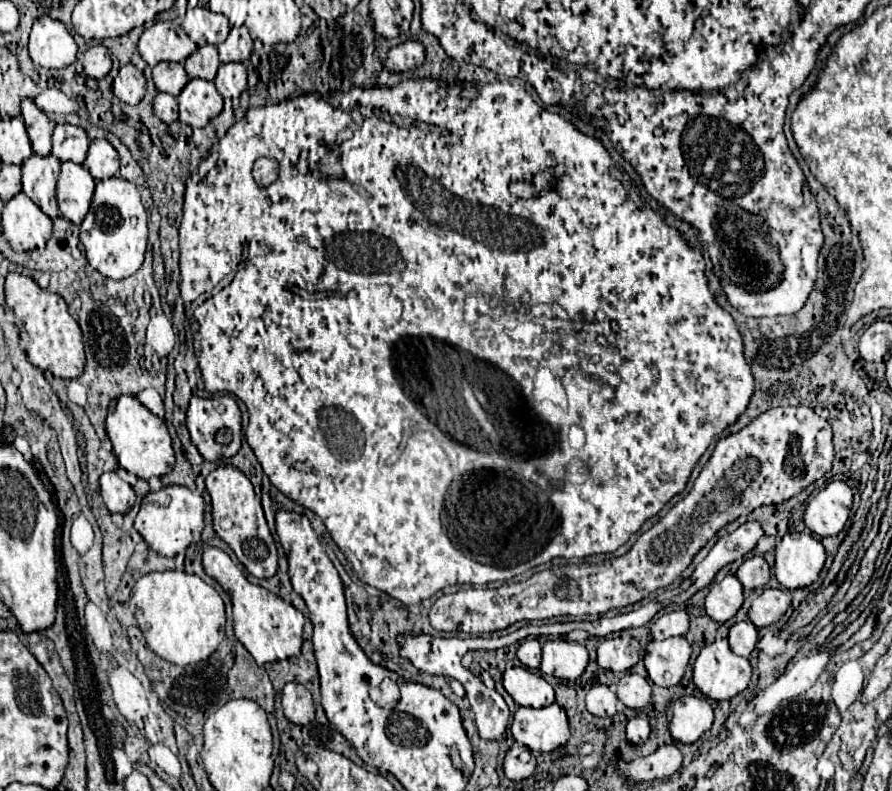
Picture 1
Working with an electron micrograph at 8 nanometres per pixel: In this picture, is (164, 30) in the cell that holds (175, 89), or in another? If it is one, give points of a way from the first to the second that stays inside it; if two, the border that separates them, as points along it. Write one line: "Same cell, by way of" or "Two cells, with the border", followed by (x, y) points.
Two cells, with the border (153, 68), (155, 67), (155, 65), (157, 65), (157, 63), (160, 63), (161, 61), (172, 61), (184, 64)

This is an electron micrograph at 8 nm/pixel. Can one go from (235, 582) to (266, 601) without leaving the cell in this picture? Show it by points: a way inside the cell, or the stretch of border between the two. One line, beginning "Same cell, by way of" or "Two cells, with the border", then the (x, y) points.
Same cell, by way of (253, 602)

